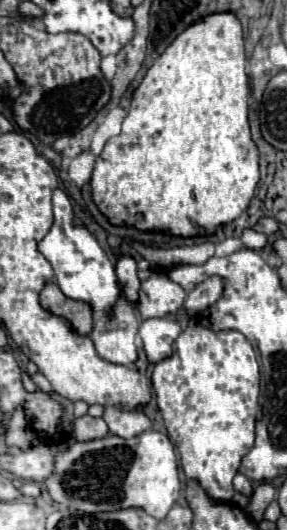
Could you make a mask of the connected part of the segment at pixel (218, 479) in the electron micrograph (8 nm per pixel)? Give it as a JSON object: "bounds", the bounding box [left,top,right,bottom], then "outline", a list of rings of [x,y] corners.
{"bounds":[153,320,259,502],"outline":[[[195,320],[173,342],[171,356],[155,364],[153,370],[153,390],[157,398],[157,408],[161,412],[163,424],[169,438],[181,454],[181,466],[189,480],[199,482],[199,486],[217,502],[231,502],[233,476],[239,470],[241,458],[253,448],[255,442],[255,416],[257,416],[257,396],[259,396],[259,364],[255,352],[247,338],[237,330],[209,330]]]}

